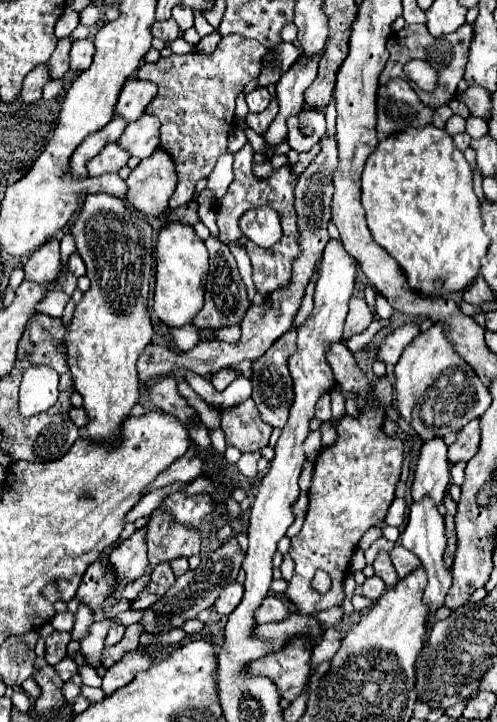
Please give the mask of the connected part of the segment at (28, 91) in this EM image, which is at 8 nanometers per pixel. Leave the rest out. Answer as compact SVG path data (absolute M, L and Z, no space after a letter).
M38 64L34 72L30 72L22 84L22 92L20 96L16 98L18 104L32 104L36 100L40 100L42 96L42 86L50 80L50 74L48 74L48 68L46 64Z

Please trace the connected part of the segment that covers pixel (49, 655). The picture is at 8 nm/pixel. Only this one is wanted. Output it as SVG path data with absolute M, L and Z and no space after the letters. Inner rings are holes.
M56 630L46 638L45 659L50 666L58 664L60 660L64 660L68 656L66 654L66 646L68 646L70 640L72 640L70 632L56 632Z

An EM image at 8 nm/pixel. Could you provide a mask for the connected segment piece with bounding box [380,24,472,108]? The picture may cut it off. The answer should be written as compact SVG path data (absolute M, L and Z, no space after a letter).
M406 24L400 32L394 32L388 40L388 52L390 58L386 62L386 68L380 74L380 82L388 82L390 78L404 78L404 64L410 60L424 60L428 62L436 72L438 72L438 80L436 80L436 90L434 92L424 92L420 88L414 88L418 98L424 104L430 104L430 108L438 108L442 104L448 104L452 100L452 96L456 94L456 86L464 76L464 68L468 62L468 52L470 52L470 40L472 40L472 26L464 24L462 28L458 28L452 34L434 38L428 34L424 24Z

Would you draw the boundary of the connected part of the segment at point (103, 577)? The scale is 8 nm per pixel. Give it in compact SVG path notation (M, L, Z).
M94 562L82 578L82 584L78 588L78 600L86 602L92 610L108 610L122 598L132 602L146 584L148 584L148 576L140 576L138 580L116 590L110 564Z

